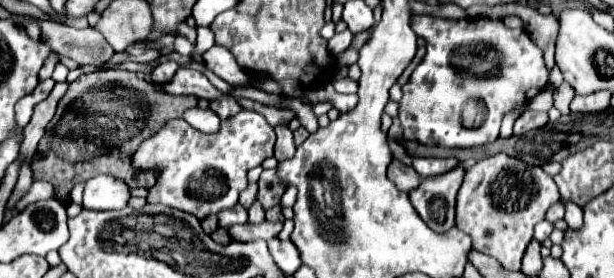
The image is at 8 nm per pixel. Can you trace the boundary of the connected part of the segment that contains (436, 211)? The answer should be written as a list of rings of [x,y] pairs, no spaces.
[[[457,166],[449,174],[425,178],[419,188],[411,192],[413,208],[433,232],[447,232],[455,226],[455,198],[463,174],[463,168]]]

